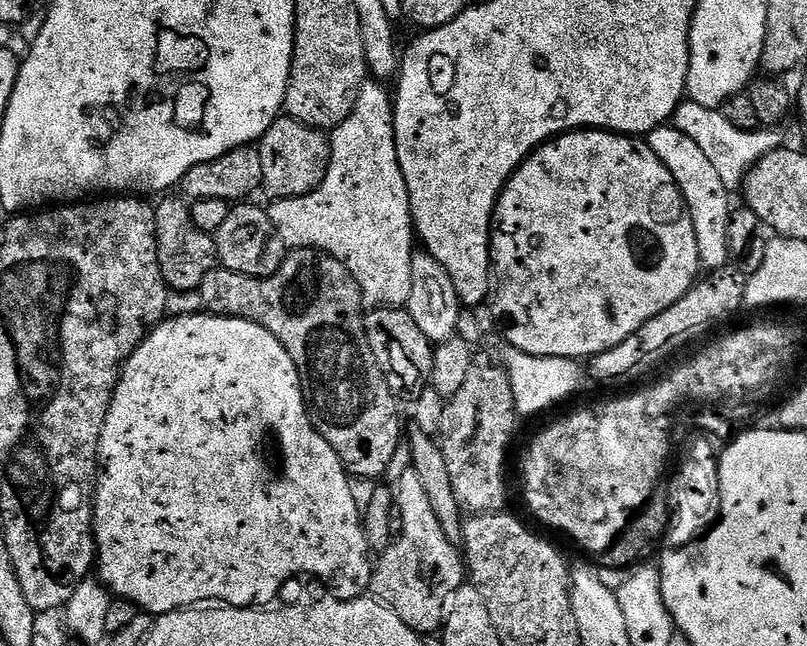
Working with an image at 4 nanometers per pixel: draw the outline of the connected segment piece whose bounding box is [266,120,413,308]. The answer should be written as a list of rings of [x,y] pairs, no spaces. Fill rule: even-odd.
[[[343,120],[337,128],[331,129],[332,161],[328,163],[322,183],[305,196],[269,203],[266,211],[283,238],[285,249],[321,248],[321,253],[340,259],[365,290],[375,295],[381,308],[404,308],[410,298],[410,280],[407,275],[392,276],[392,267],[404,248],[400,241],[404,236],[403,228],[411,229],[413,222],[412,207],[408,205],[408,187],[400,173],[396,146],[368,146],[368,154],[362,154],[358,140],[352,144],[348,138],[348,126],[350,124]]]

